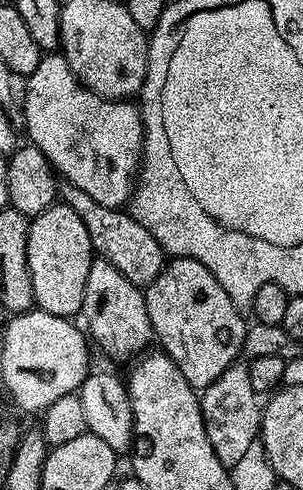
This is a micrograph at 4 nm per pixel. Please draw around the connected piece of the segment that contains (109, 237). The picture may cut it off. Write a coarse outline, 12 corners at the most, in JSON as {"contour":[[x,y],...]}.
{"contour":[[67,183],[58,197],[82,219],[96,257],[146,287],[164,248],[123,208]]}

